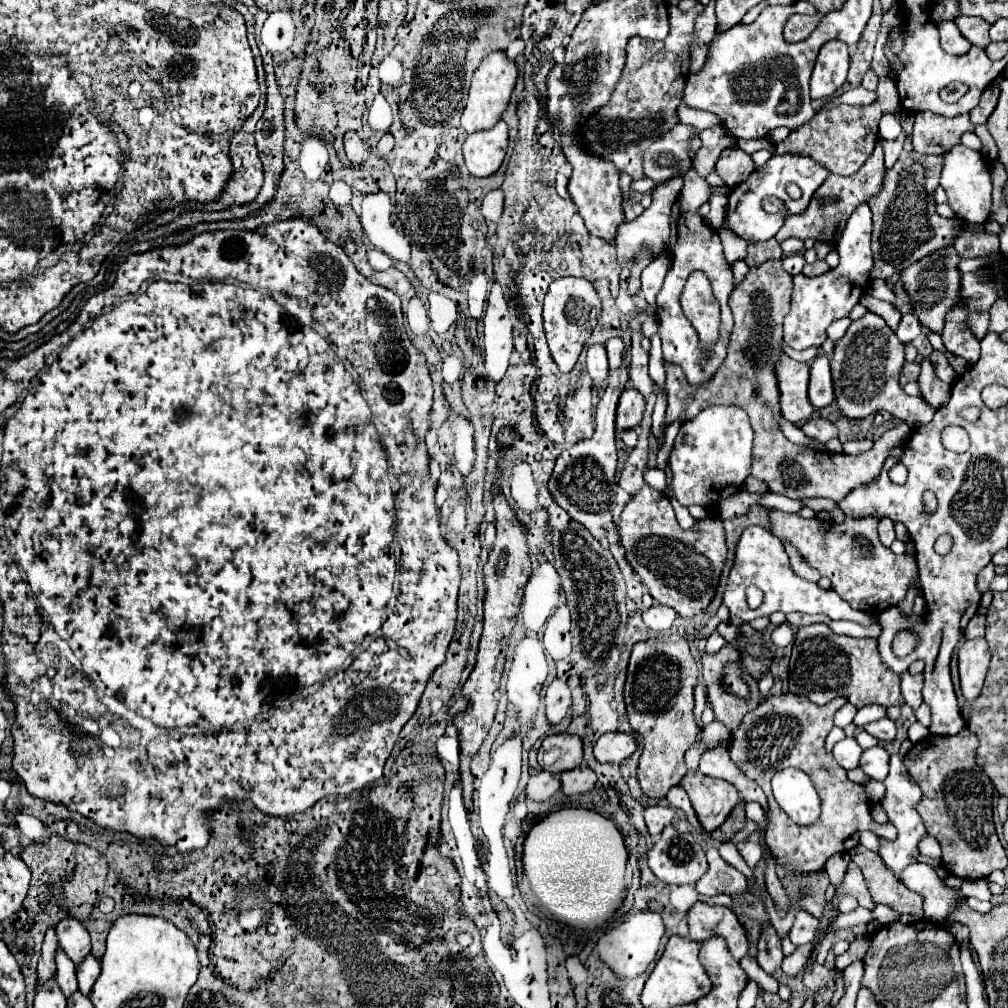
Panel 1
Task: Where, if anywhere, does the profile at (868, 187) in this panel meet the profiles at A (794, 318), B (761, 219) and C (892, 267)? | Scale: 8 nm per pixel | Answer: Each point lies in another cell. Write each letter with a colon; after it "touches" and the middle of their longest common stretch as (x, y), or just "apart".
A: touches (846, 220)
B: touches (805, 209)
C: touches (879, 187)

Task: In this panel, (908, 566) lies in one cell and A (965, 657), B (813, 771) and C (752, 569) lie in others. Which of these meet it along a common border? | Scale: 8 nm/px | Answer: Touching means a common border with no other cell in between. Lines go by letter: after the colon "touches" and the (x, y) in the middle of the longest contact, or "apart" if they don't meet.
A: apart
B: apart
C: touches (849, 603)

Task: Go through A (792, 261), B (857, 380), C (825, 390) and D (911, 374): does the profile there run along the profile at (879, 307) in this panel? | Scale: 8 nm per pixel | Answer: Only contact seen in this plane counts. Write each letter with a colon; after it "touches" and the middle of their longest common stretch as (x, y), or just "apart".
A: apart
B: touches (884, 320)
C: apart
D: apart

